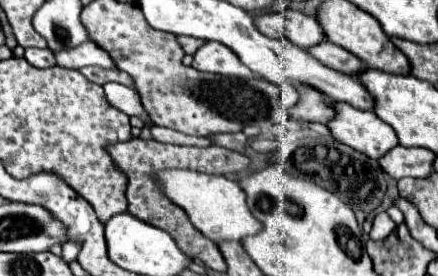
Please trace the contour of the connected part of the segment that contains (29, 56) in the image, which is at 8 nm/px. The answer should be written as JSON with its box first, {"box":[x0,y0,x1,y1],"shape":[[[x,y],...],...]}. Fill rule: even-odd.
{"box":[24,49,56,69],"shape":[[[26,49],[24,59],[26,59],[30,65],[38,67],[38,69],[56,65],[56,61],[54,61],[54,53],[52,53],[50,49]]]}

